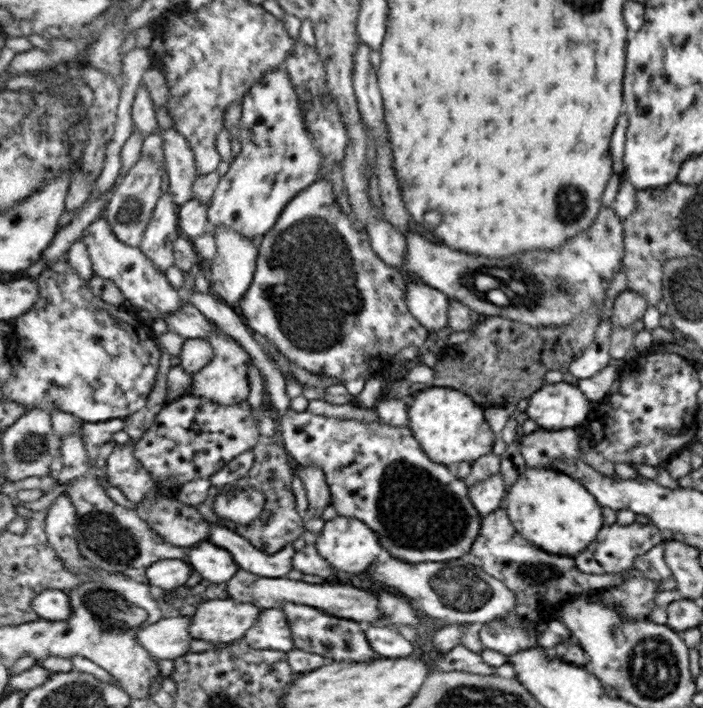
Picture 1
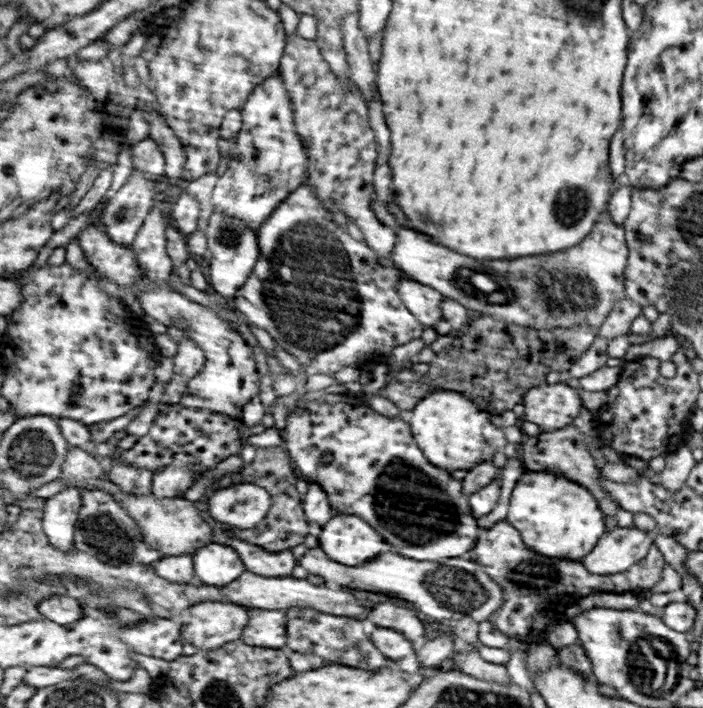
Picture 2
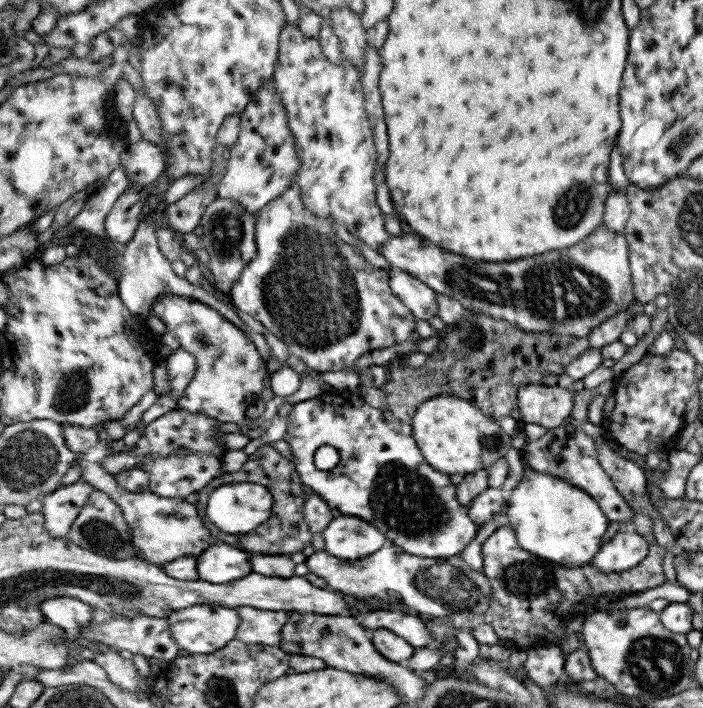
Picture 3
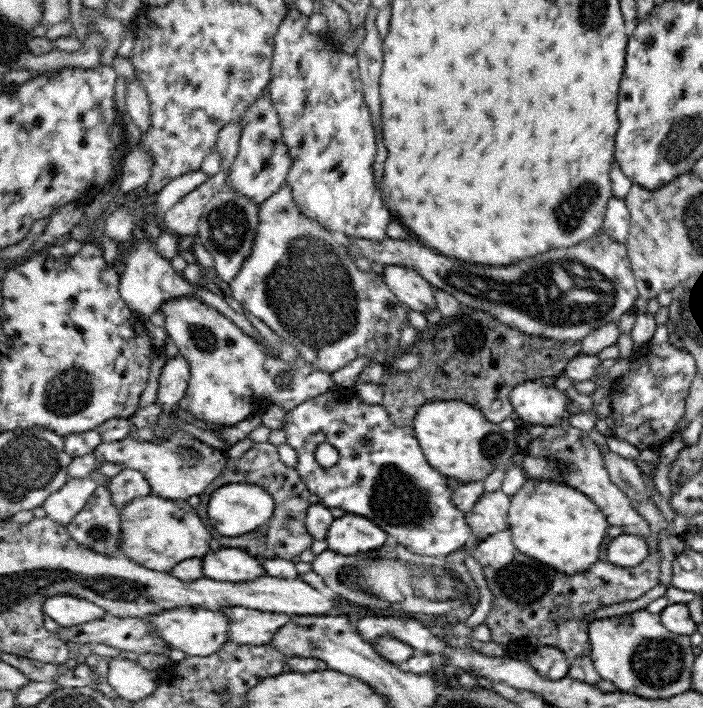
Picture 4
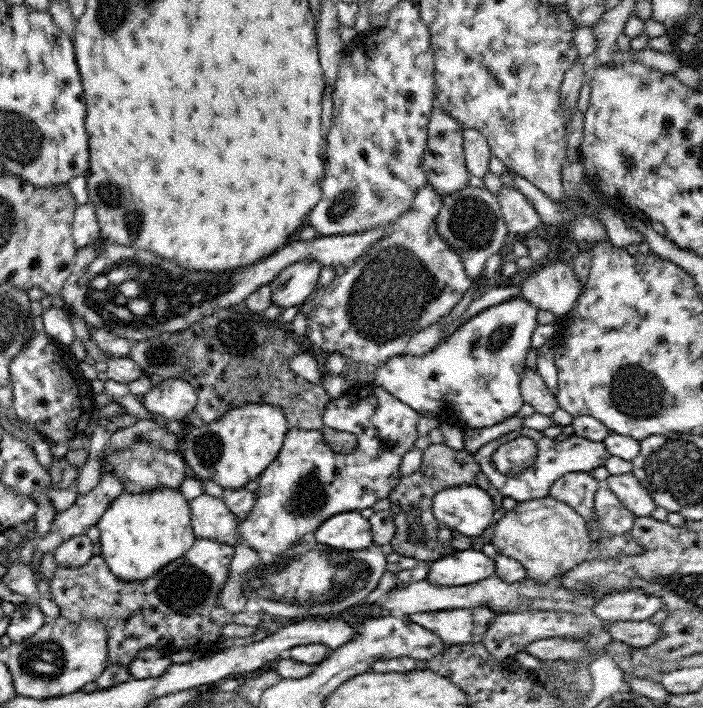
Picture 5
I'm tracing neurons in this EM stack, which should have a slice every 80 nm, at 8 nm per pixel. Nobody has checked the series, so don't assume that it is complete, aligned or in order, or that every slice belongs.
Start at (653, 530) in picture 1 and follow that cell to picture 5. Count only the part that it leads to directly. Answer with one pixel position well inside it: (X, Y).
(76, 552)

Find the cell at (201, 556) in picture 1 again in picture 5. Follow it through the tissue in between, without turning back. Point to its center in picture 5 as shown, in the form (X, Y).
(463, 567)

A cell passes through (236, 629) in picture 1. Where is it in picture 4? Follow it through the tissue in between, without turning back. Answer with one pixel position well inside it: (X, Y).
(197, 632)

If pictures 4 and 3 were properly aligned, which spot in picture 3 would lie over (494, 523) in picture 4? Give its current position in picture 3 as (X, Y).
(494, 523)

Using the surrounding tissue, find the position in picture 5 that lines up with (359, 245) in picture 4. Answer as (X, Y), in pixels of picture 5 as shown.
(343, 245)

